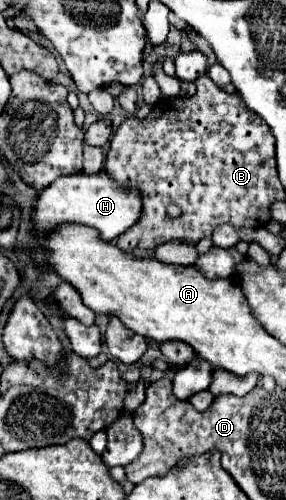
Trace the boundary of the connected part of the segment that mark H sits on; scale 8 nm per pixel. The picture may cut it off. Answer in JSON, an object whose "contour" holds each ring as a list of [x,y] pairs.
{"contour":[[[102,167],[94,175],[74,173],[58,177],[52,185],[48,185],[38,197],[38,209],[32,215],[34,235],[46,237],[56,223],[82,223],[94,227],[102,233],[104,241],[112,241],[130,229],[142,215],[142,195],[138,187],[118,185],[108,171]]]}

